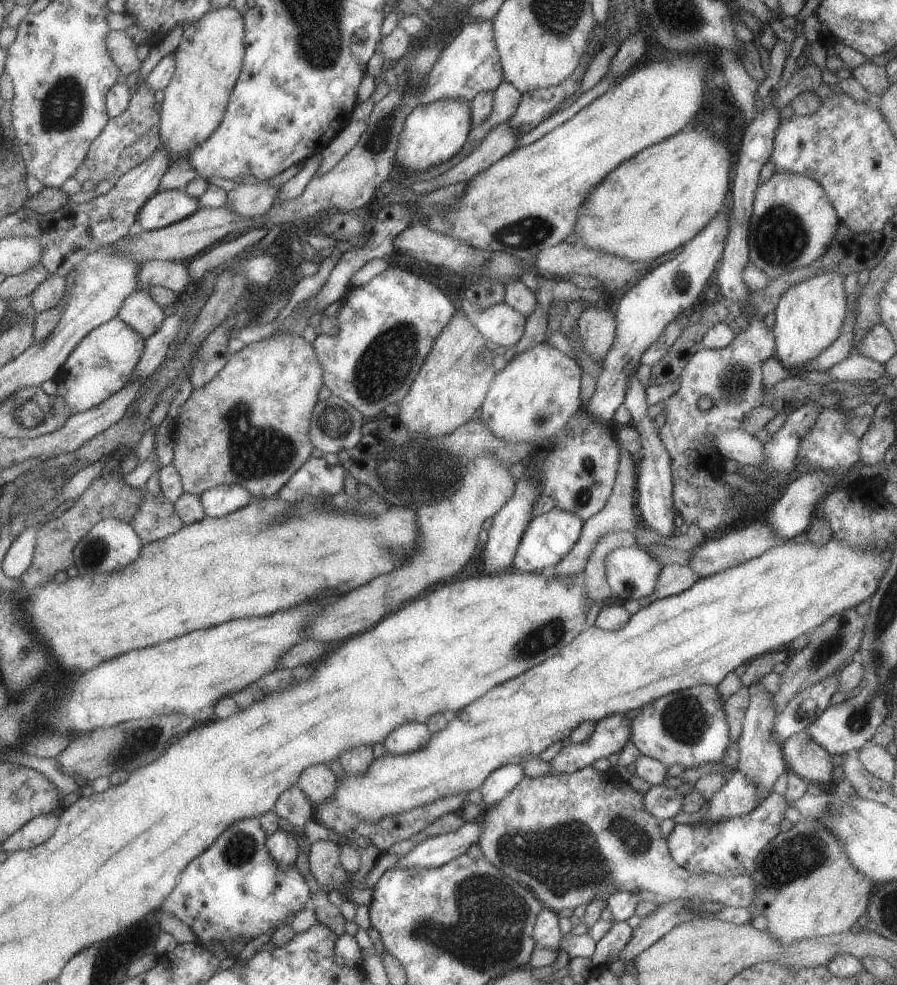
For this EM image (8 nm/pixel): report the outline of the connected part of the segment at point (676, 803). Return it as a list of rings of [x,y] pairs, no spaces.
[[[651,785],[642,795],[644,809],[660,822],[664,818],[673,818],[681,808],[682,796],[677,788],[672,789],[661,785]]]

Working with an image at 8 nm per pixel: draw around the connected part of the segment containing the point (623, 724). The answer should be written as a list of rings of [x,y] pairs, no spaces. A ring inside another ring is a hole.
[[[624,713],[606,716],[594,723],[593,734],[585,742],[572,743],[569,740],[565,740],[559,752],[549,762],[551,769],[555,769],[559,773],[572,773],[591,765],[597,758],[614,758],[621,752],[625,742],[630,740],[631,717],[632,714]]]

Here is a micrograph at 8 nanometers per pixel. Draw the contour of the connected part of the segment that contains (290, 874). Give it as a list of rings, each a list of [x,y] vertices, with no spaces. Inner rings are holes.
[[[242,818],[233,822],[207,850],[183,868],[180,882],[176,883],[161,902],[159,910],[186,924],[197,942],[205,948],[215,940],[243,940],[247,943],[251,938],[269,935],[277,926],[290,924],[294,915],[308,906],[311,894],[295,866],[287,866],[285,870],[281,870],[271,860],[265,847],[266,840],[267,835],[263,832],[258,818]]]

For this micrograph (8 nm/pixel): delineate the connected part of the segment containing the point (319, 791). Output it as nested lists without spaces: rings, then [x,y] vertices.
[[[318,764],[303,770],[295,785],[305,793],[314,806],[319,806],[321,802],[327,802],[333,798],[336,778],[329,767]]]

